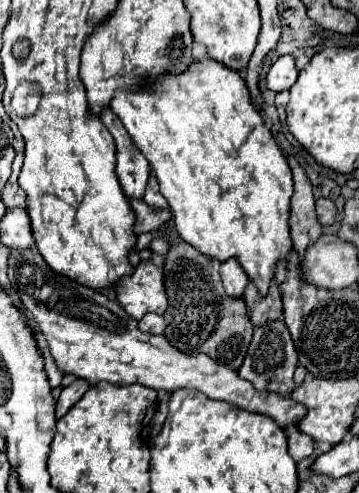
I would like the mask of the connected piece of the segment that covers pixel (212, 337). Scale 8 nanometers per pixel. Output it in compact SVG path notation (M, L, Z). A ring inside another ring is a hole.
M169 219L169 225L165 225L165 229L157 231L157 237L171 239L169 251L163 261L165 291L169 299L169 307L163 313L167 323L165 337L181 353L205 353L213 357L213 361L217 361L219 365L237 371L245 359L253 335L253 323L247 315L247 305L243 297L235 299L225 293L219 277L221 263L217 259L205 257L203 253L197 253L197 249L193 249L187 241L181 241L181 237L173 229L173 219Z

